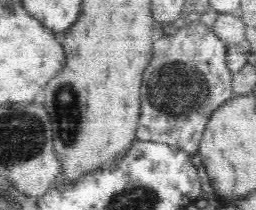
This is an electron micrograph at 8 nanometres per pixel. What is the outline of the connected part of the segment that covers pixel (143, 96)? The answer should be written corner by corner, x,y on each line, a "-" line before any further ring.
198,16
189,18
173,32
164,34
161,40
152,41
149,64
143,70
140,86
140,117
136,140
142,143
159,143
177,147
190,157
200,151
201,137
215,108
235,96
233,92
234,73
228,63
229,44
216,29
199,21

